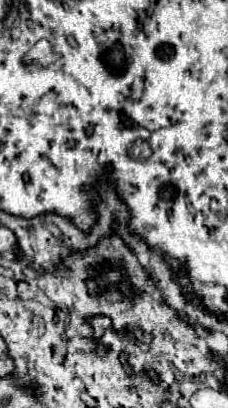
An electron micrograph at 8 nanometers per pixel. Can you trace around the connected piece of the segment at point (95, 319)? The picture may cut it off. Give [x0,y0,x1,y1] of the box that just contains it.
[87,313,113,343]

